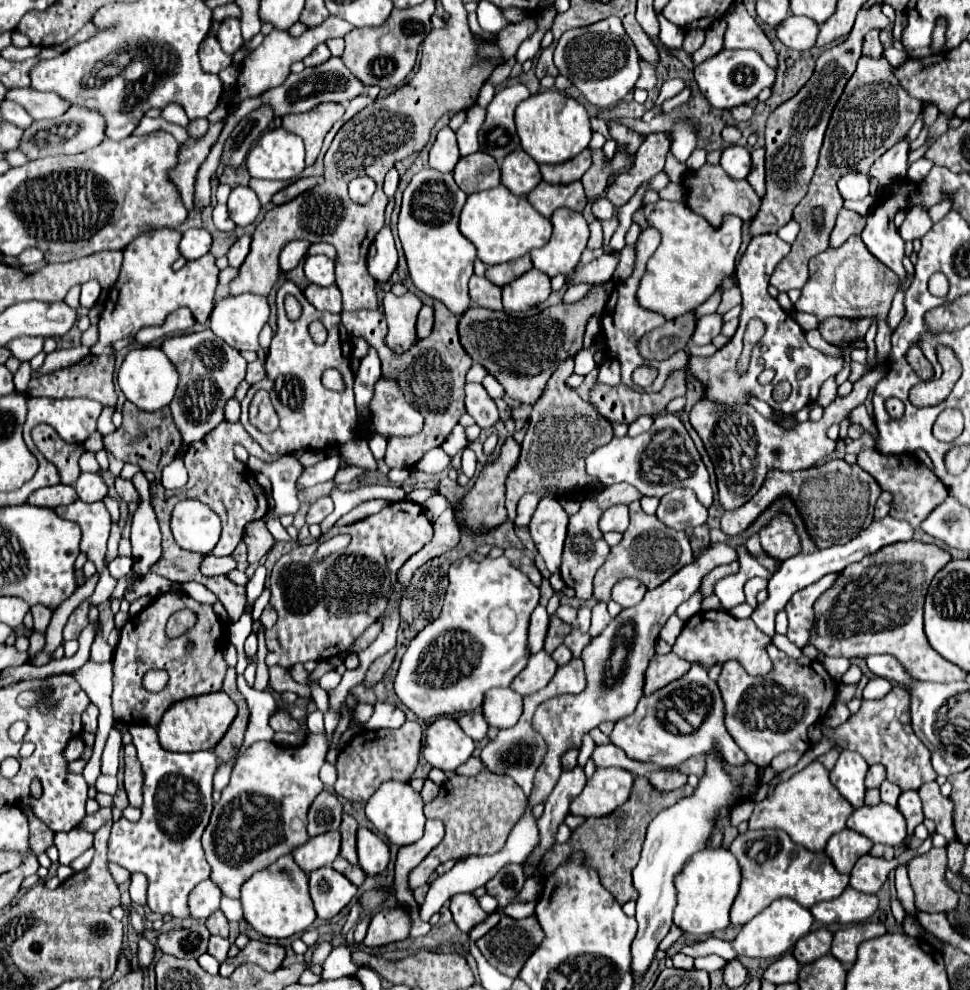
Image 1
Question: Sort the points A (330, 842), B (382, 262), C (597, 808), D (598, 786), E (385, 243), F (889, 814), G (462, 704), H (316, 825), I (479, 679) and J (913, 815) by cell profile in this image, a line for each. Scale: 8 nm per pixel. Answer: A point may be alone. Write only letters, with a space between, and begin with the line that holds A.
A
B E
C D
F
G I
H
J

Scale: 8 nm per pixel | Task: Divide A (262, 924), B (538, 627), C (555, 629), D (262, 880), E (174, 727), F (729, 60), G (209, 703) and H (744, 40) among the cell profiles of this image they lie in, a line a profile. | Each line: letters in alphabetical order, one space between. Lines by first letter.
A D
B
C
E G
F
H

